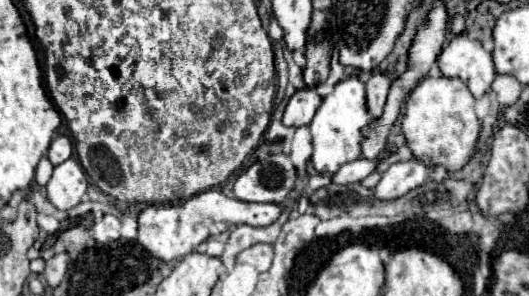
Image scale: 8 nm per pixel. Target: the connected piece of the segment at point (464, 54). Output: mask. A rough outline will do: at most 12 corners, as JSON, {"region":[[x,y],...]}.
{"region":[[466,33],[438,57],[446,77],[460,77],[476,99],[496,77],[492,55]]}

